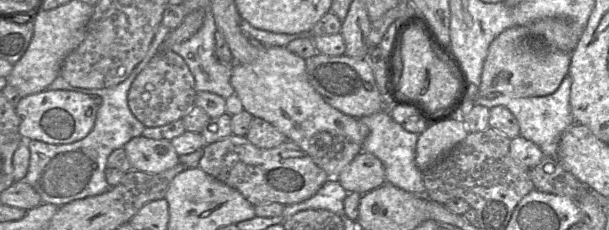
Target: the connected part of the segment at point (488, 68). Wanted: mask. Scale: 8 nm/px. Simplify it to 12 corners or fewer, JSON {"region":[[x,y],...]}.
{"region":[[526,26],[490,44],[478,90],[554,93],[571,53],[534,46]]}

